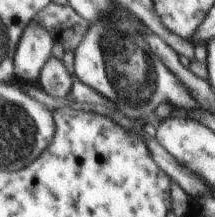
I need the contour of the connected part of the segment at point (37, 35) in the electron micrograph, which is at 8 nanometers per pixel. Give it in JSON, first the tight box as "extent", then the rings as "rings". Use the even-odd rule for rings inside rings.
{"extent":[16,23,55,80],"rings":[[[31,23],[16,52],[17,80],[41,80],[45,66],[53,58],[55,42],[45,26]]]}

